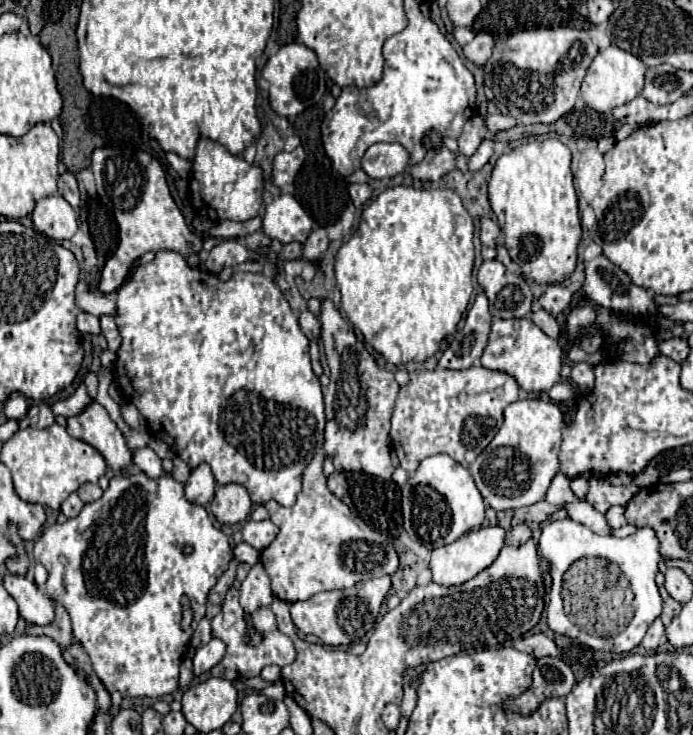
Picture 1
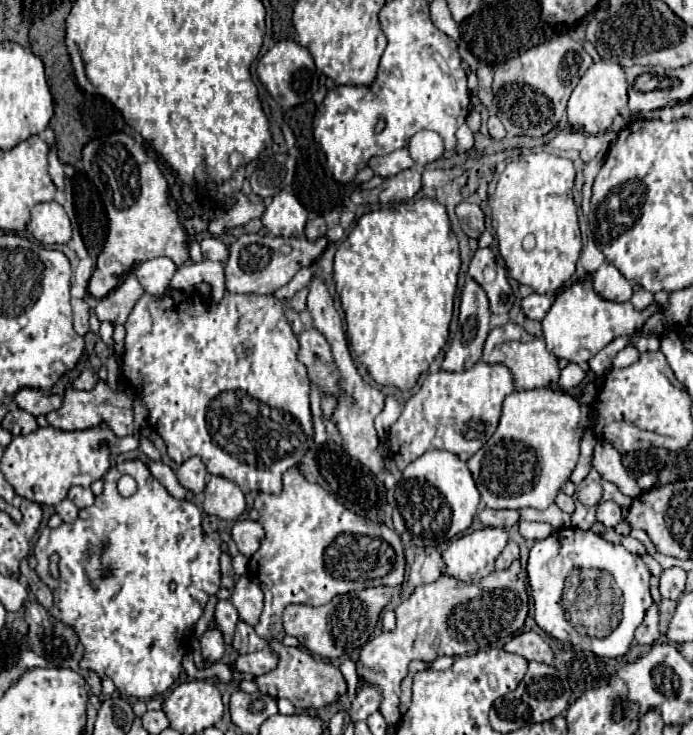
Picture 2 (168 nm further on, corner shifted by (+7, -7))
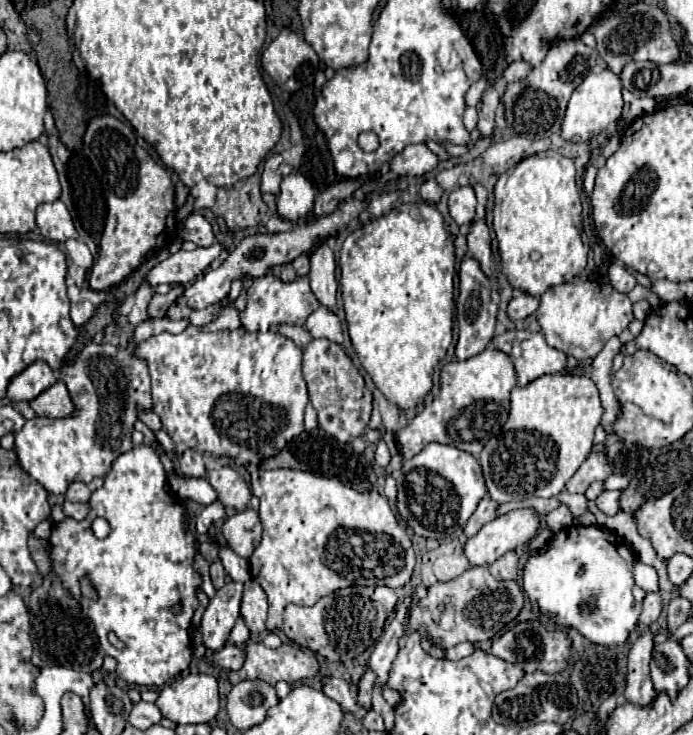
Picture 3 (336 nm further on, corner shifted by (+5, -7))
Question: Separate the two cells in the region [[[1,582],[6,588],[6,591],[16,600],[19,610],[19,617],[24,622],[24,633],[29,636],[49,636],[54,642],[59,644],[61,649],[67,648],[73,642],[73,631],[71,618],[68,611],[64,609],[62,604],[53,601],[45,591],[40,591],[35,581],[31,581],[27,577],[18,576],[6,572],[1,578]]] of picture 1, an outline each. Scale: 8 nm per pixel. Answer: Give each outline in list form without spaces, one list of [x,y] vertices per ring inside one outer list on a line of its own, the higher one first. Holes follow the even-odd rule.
[[[6,572],[1,578],[6,591],[16,600],[19,617],[24,624],[50,624],[54,620],[53,599],[40,591],[35,581]]]
[[[53,601],[53,605],[55,614],[52,623],[46,625],[27,623],[24,624],[23,627],[26,628],[23,628],[23,631],[29,636],[49,636],[64,649],[73,642],[71,618],[62,604]]]

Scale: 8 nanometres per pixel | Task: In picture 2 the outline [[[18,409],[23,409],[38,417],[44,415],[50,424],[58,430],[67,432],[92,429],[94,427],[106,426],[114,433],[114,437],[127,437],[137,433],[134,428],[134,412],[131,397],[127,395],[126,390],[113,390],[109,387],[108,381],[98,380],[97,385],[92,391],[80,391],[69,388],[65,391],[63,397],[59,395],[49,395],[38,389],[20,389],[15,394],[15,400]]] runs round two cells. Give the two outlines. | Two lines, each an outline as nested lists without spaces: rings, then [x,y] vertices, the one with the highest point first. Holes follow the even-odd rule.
[[[98,380],[92,391],[80,391],[69,388],[65,391],[63,406],[59,410],[48,413],[46,418],[50,427],[67,432],[92,429],[94,427],[106,426],[114,433],[114,437],[127,437],[137,433],[134,428],[134,412],[131,397],[126,390],[113,390],[109,387],[108,381]]]
[[[20,389],[19,393],[15,394],[15,400],[18,409],[23,409],[38,417],[40,415],[47,416],[52,411],[59,410],[63,406],[63,399],[59,395],[49,395],[38,389]]]

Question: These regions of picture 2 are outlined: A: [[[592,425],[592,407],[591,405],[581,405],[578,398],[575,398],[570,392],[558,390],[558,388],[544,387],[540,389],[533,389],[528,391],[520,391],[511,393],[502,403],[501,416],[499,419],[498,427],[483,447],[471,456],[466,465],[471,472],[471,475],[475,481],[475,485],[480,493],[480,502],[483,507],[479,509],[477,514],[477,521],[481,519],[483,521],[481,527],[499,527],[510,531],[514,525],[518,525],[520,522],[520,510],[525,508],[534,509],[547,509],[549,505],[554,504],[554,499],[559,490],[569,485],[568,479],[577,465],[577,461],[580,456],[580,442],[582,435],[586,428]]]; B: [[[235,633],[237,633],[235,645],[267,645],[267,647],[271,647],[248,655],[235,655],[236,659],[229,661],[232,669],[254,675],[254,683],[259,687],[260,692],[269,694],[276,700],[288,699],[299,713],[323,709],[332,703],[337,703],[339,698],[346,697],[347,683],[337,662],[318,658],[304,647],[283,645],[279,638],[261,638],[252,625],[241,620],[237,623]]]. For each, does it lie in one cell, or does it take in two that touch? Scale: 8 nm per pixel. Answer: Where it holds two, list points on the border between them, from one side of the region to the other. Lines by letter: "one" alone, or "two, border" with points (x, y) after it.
A: two, border (483, 507), (501, 508), (519, 510)
B: two, border (270, 649), (272, 648), (277, 653), (278, 662), (268, 672), (255, 677)

